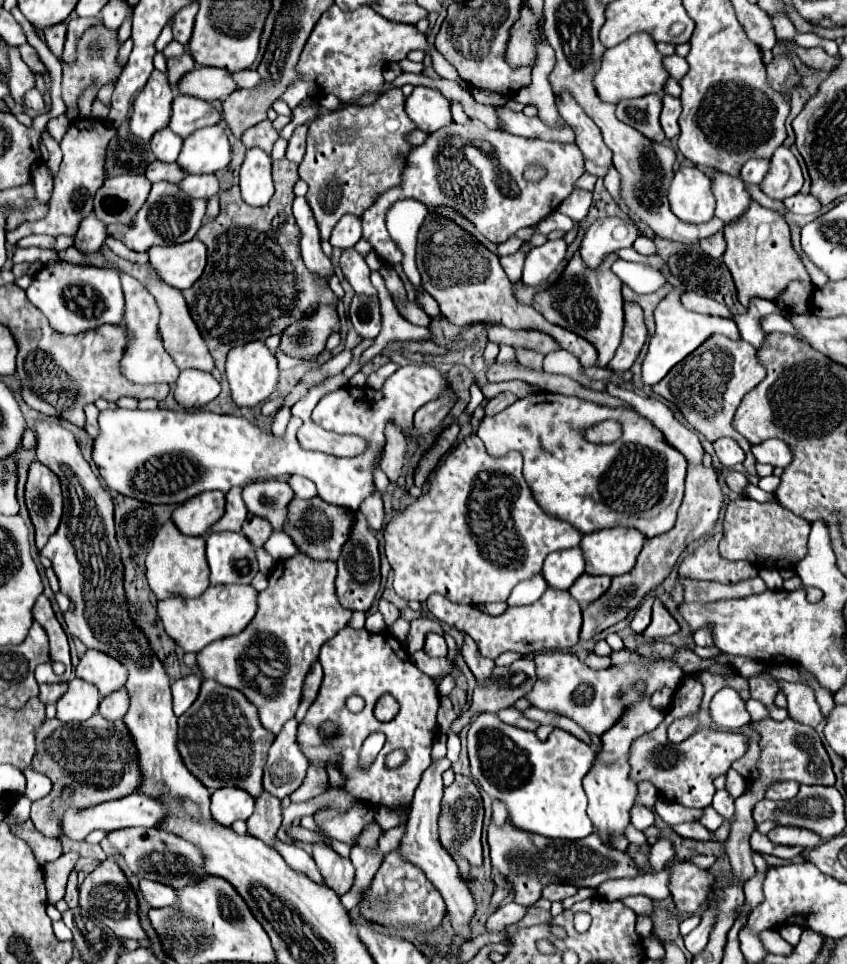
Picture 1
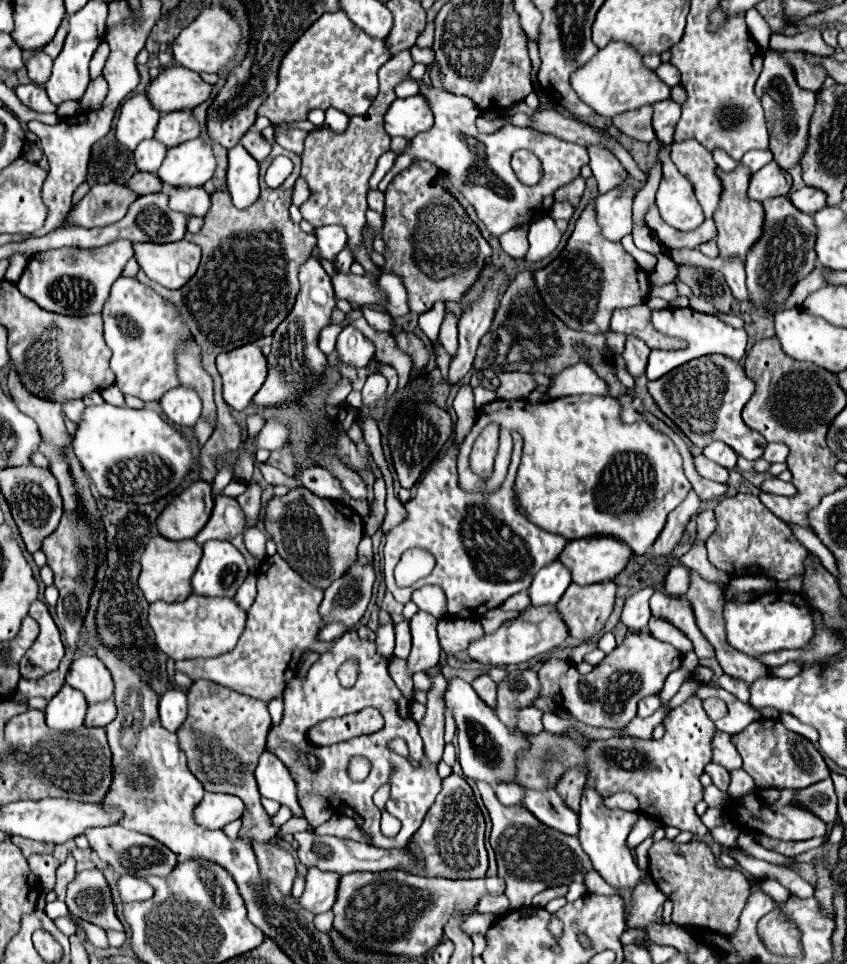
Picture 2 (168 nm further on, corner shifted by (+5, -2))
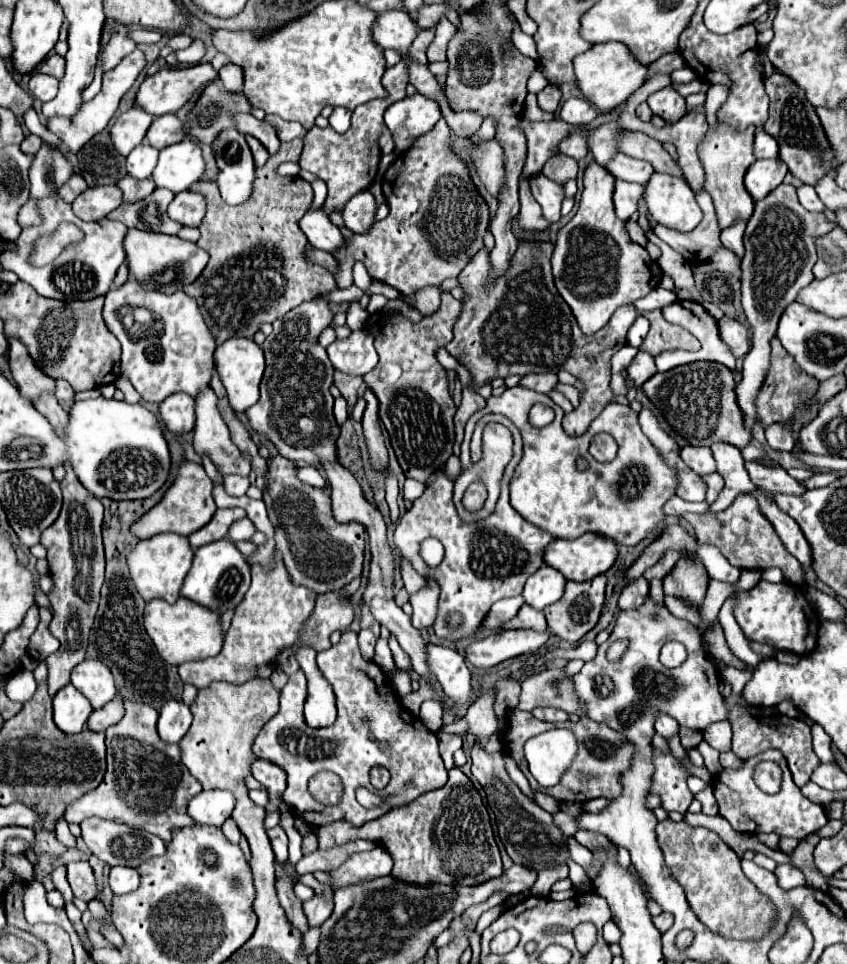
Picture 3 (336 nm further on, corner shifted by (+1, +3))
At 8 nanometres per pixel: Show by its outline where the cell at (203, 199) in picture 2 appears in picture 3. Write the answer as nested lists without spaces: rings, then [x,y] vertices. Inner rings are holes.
[[[182,191],[174,197],[168,207],[168,215],[172,221],[180,223],[182,227],[198,227],[206,213],[206,201],[202,195],[192,191]]]

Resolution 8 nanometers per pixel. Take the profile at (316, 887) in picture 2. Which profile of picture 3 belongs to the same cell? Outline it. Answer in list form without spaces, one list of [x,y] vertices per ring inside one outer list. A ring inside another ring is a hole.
[[[318,895],[312,897],[310,901],[306,901],[306,903],[304,903],[304,913],[306,913],[308,925],[310,925],[310,927],[318,927],[318,925],[322,925],[322,923],[330,917],[332,907],[334,907],[334,905],[332,905],[330,901],[320,899]]]

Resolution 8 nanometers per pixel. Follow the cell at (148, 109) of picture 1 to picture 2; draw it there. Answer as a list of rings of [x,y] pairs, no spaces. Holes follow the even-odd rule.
[[[146,92],[134,94],[120,108],[120,118],[116,124],[116,138],[128,150],[136,150],[136,146],[152,138],[160,120],[160,112],[150,104]]]

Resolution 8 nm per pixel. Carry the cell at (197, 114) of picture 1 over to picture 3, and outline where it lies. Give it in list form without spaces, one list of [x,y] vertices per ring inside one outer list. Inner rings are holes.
[[[176,115],[154,117],[154,121],[146,133],[146,141],[156,149],[164,149],[182,139],[184,139],[184,125],[182,125],[182,121],[176,119]]]

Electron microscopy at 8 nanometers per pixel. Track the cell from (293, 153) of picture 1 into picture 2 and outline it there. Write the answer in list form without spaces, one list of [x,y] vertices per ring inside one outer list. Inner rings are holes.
[[[289,129],[288,132],[280,132],[280,134],[276,136],[276,142],[278,142],[282,148],[286,148],[286,150],[290,150],[290,152],[294,152],[294,154],[301,155],[304,150],[304,141],[307,135],[308,133],[306,131]]]

